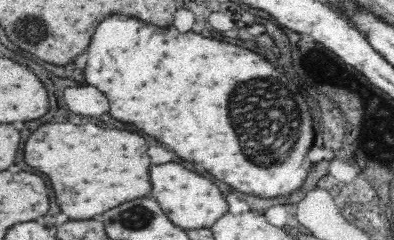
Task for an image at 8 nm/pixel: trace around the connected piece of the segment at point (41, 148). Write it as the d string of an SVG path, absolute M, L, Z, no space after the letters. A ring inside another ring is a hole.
M52 122L40 126L28 138L24 160L48 176L64 214L72 220L86 220L122 202L150 194L150 156L146 152L144 138L128 130Z

